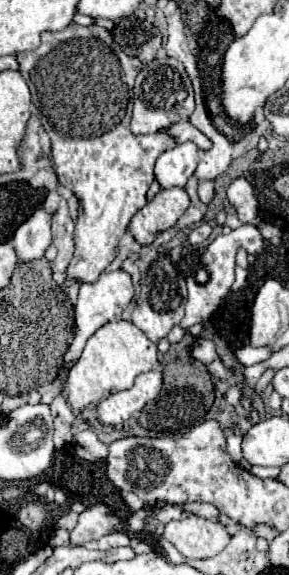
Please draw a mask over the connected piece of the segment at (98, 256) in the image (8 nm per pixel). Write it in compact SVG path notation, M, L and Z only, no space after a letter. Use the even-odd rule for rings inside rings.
M69 24L61 32L41 34L41 46L31 52L17 54L19 72L23 74L33 104L41 116L43 128L51 138L51 158L57 170L59 182L69 188L79 200L79 220L75 226L75 256L67 268L67 282L61 288L67 288L71 280L95 282L99 274L113 262L117 256L119 238L127 232L127 226L137 210L141 210L147 200L145 194L149 184L155 180L153 166L155 160L177 142L169 132L155 132L147 136L135 136L129 130L131 112L133 112L133 82L141 70L141 62L133 56L127 56L121 46L113 40L113 32L101 26L79 26Z

